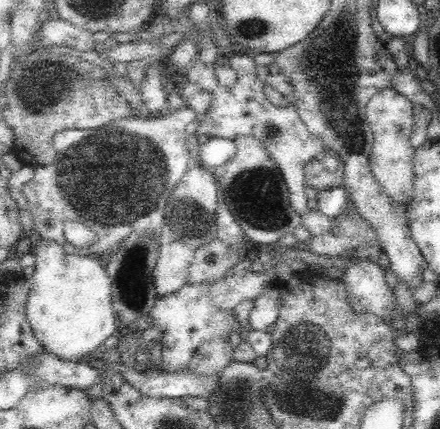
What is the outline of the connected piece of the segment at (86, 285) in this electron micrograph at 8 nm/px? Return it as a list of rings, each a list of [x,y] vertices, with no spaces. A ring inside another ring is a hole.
[[[41,241],[35,249],[35,257],[37,269],[27,295],[27,321],[35,339],[61,361],[77,363],[93,351],[101,353],[103,343],[123,331],[117,325],[111,279],[103,265],[87,255],[65,255],[63,247],[53,241]]]

